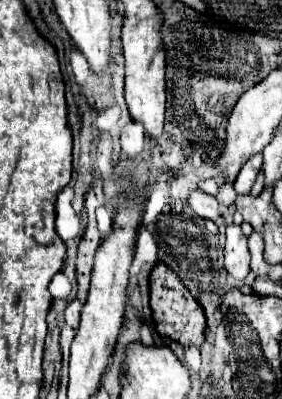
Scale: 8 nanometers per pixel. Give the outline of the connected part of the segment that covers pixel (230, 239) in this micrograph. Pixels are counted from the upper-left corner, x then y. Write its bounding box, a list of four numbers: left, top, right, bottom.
[225,225,249,281]

